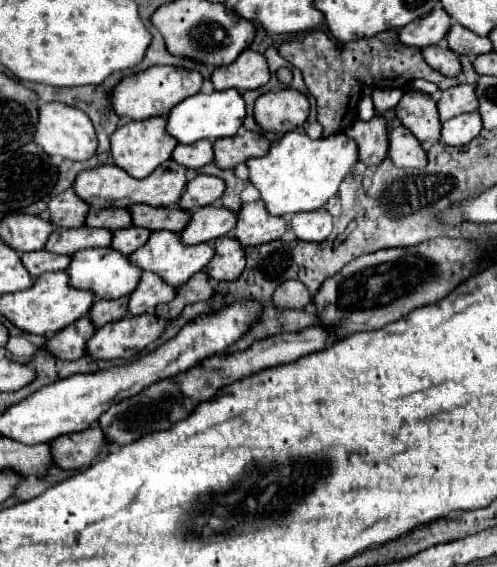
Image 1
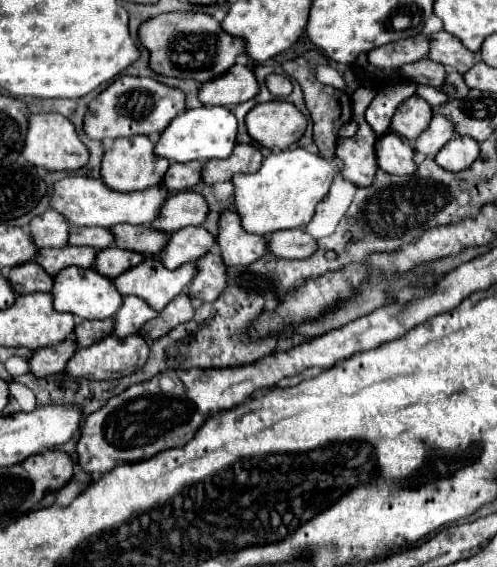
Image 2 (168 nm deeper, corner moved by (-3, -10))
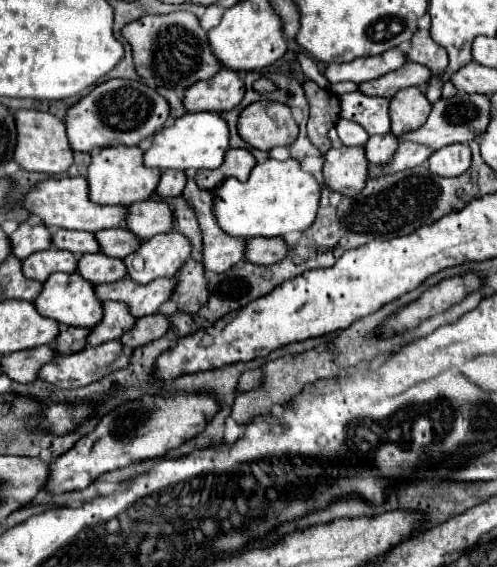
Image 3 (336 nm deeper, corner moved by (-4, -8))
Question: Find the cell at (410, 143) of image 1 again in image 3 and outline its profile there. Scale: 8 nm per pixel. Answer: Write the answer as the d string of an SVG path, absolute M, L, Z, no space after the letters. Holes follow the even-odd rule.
M388 133L388 135L374 135L364 145L366 159L370 163L384 165L394 155L394 149L396 147L398 147L398 141L394 141L394 135L392 133Z

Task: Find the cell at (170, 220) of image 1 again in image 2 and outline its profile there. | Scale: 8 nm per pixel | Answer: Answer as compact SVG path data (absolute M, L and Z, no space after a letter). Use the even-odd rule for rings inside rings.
M117 225L111 227L113 235L115 235L115 245L117 247L125 247L131 251L141 251L143 255L157 255L157 251L163 251L169 235L165 235L163 231L157 231L151 225Z

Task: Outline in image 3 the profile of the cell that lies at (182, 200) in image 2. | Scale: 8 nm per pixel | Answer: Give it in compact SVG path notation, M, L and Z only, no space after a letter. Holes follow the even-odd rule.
M140 201L126 207L124 227L140 241L172 231L172 211L164 201Z

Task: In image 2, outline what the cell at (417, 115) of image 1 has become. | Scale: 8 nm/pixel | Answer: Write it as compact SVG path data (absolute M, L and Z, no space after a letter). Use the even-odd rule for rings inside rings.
M413 95L397 107L391 121L391 129L413 143L421 135L421 131L429 127L431 117L433 117L431 105L425 99Z

